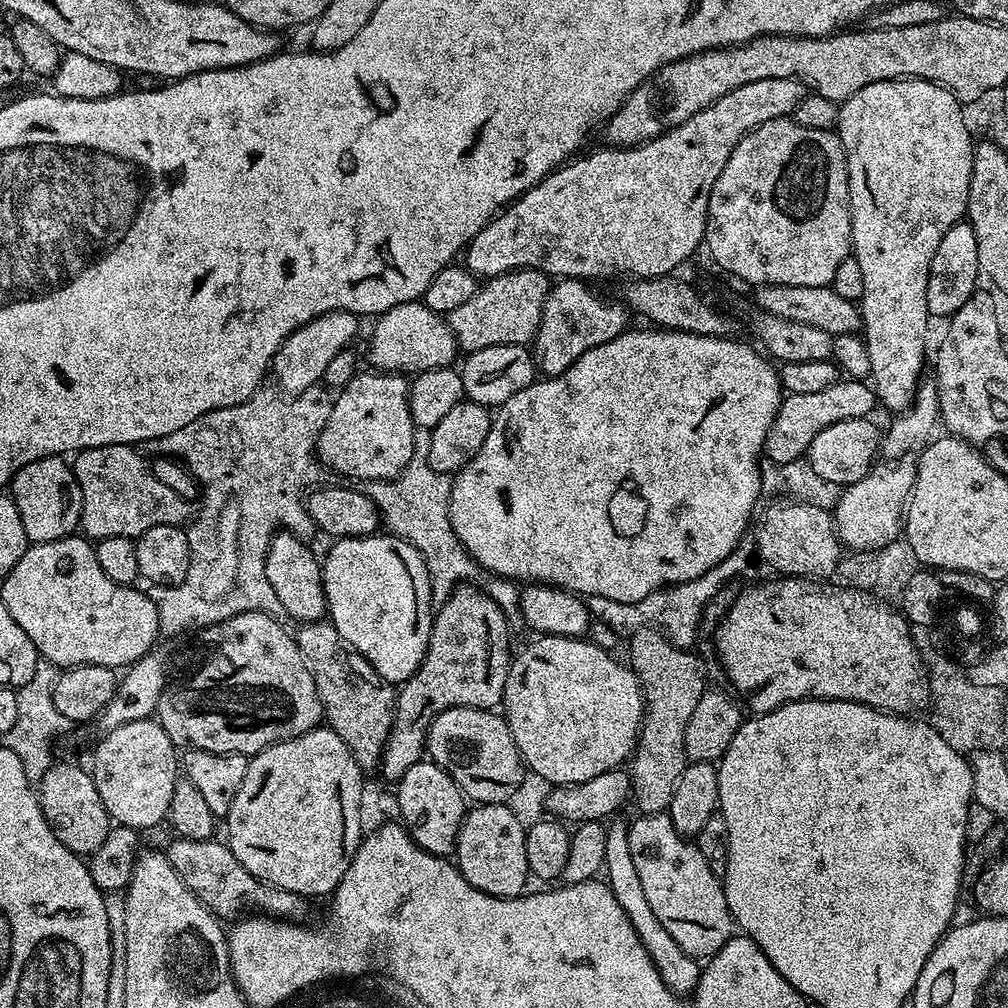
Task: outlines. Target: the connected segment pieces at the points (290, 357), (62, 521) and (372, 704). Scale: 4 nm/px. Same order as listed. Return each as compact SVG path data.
M327 312L292 331L276 352L270 369L271 375L276 375L275 383L279 391L299 394L308 388L317 387L323 381L326 366L330 366L334 354L345 351L351 345L348 343L355 338L360 324L361 321L352 312Z
M64 456L38 458L14 473L10 481L10 495L22 518L22 530L32 544L45 544L71 536L80 528L82 490L72 472L71 463Z
M332 623L300 624L297 629L294 632L296 645L306 662L306 670L310 670L310 674L314 678L320 705L324 707L323 719L326 721L327 727L331 728L334 734L338 734L338 738L342 738L342 742L346 742L357 766L362 770L379 769L380 761L384 759L384 747L392 729L397 689L384 681L372 669L370 662L366 662L366 658L362 654L358 654L346 643L342 634L338 634L338 630Z

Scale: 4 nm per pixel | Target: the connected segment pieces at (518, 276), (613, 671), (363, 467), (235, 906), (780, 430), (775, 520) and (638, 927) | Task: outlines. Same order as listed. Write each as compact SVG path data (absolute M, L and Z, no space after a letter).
M522 268L485 279L477 287L474 298L458 306L458 310L450 310L446 314L457 345L465 353L486 350L486 346L531 345L536 338L549 287L549 277L533 268Z
M537 635L533 644L528 644L520 653L511 657L508 665L508 677L504 687L504 698L502 701L502 715L508 721L508 729L518 746L520 756L524 759L529 773L537 772L544 780L549 780L549 785L563 786L566 784L577 784L578 782L590 782L590 778L598 778L598 774L611 772L619 769L620 764L629 759L636 750L636 739L640 736L640 725L644 722L644 691L640 688L638 678L632 672L627 663L618 661L612 657L613 653L607 648L588 638L577 638L574 636L551 636Z
M357 371L352 381L339 389L330 418L316 440L316 452L337 477L349 476L352 482L393 480L412 463L416 448L418 429L408 409L410 384L394 372L367 371Z
M173 839L173 844L166 848L166 855L174 873L186 884L187 890L194 895L221 921L232 922L245 914L263 914L268 918L279 918L289 922L301 919L304 912L305 897L294 894L290 890L274 888L265 884L256 876L252 876L234 858L227 843L218 842L219 839L185 840Z
M841 378L829 386L827 390L815 394L788 394L781 399L778 414L774 414L774 422L770 422L770 430L766 434L763 455L774 462L794 462L807 453L810 442L826 430L826 426L834 426L834 422L846 422L850 418L868 418L878 408L878 401L871 383L860 380Z
M780 498L764 512L760 520L760 529L754 533L759 559L773 568L773 573L784 578L828 578L836 570L836 564L842 555L840 536L836 533L836 521L833 513L826 508L813 504L802 504L796 498Z
M621 818L613 819L607 825L606 858L604 859L604 876L606 883L617 899L622 910L625 910L627 918L634 926L639 941L646 948L655 969L669 989L677 994L688 994L695 991L696 984L700 980L701 965L695 957L687 956L680 946L674 942L670 934L663 929L662 924L650 908L650 902L643 893L642 880L635 869L634 860L630 855L629 846L629 823Z

